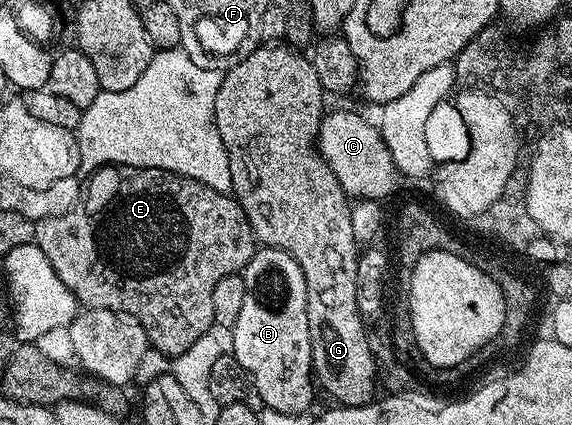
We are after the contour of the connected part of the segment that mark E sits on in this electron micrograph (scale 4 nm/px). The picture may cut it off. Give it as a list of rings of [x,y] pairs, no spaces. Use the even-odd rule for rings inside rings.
[[[101,166],[86,175],[79,191],[77,204],[69,212],[61,216],[53,216],[35,223],[34,245],[49,260],[53,272],[73,292],[80,307],[88,310],[112,310],[115,314],[129,314],[136,318],[145,328],[147,340],[152,350],[159,350],[168,356],[184,353],[192,347],[198,339],[209,332],[210,326],[215,322],[213,316],[213,288],[217,288],[217,280],[225,280],[225,276],[242,272],[255,255],[257,239],[251,231],[249,220],[239,206],[239,202],[231,194],[222,194],[195,178],[186,178],[184,174],[174,174],[161,168],[145,168],[144,166]]]

